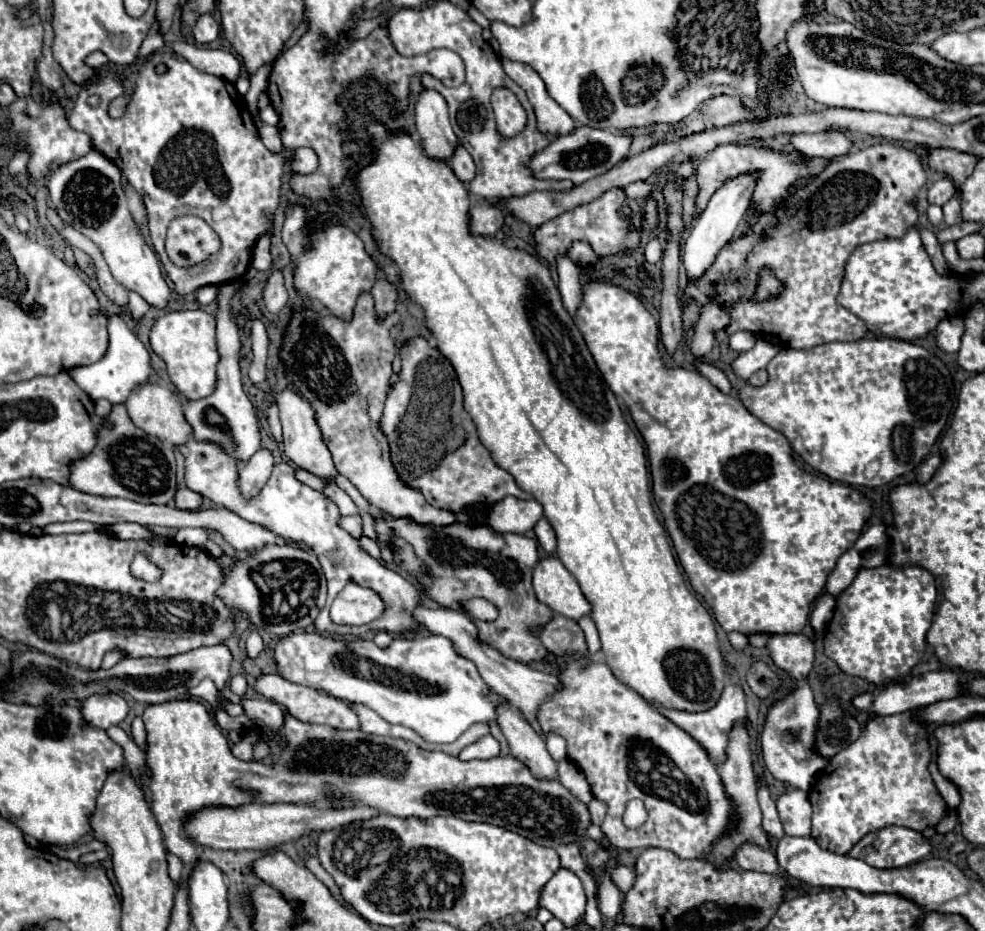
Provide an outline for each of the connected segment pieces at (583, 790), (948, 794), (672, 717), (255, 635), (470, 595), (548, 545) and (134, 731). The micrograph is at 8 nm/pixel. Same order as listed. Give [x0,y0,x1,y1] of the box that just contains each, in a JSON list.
[[557,759,593,803],[929,761,959,809],[651,685,747,763],[247,629,265,657],[375,517,555,663],[535,517,557,555],[131,717,145,745]]

